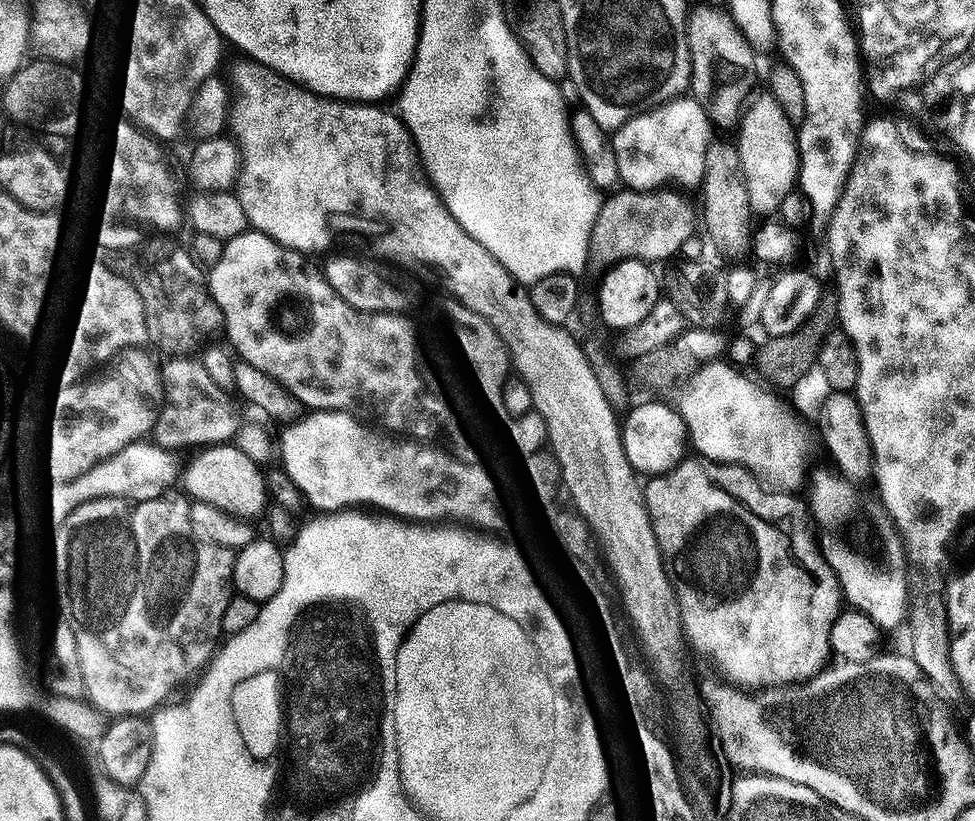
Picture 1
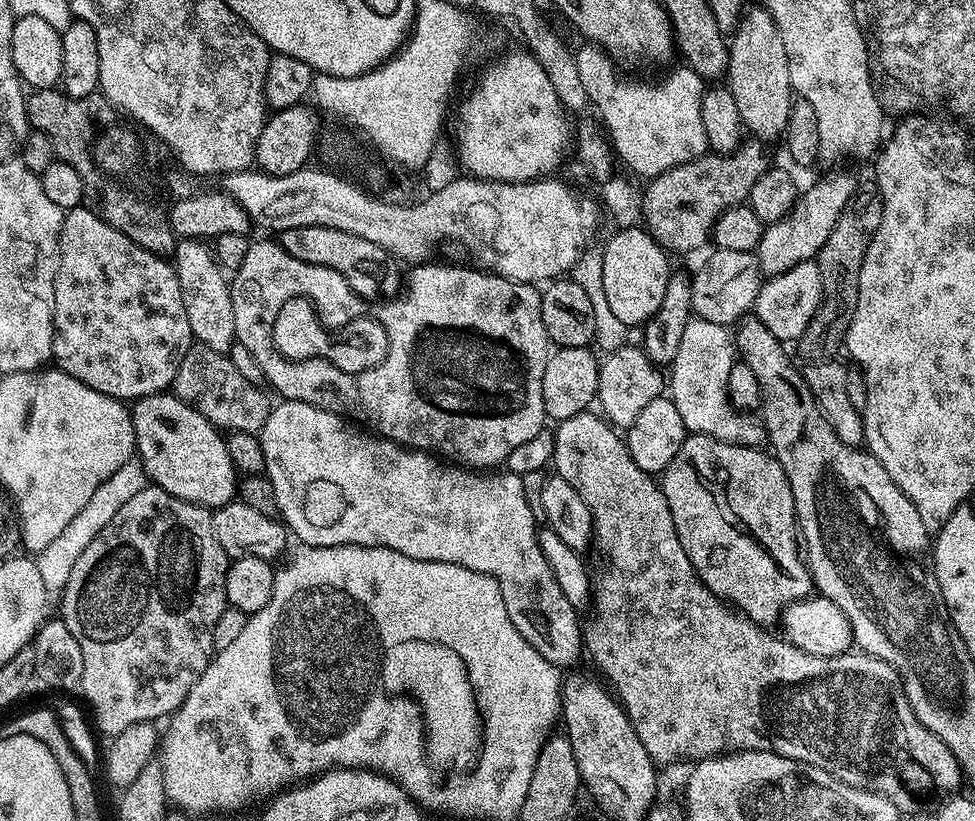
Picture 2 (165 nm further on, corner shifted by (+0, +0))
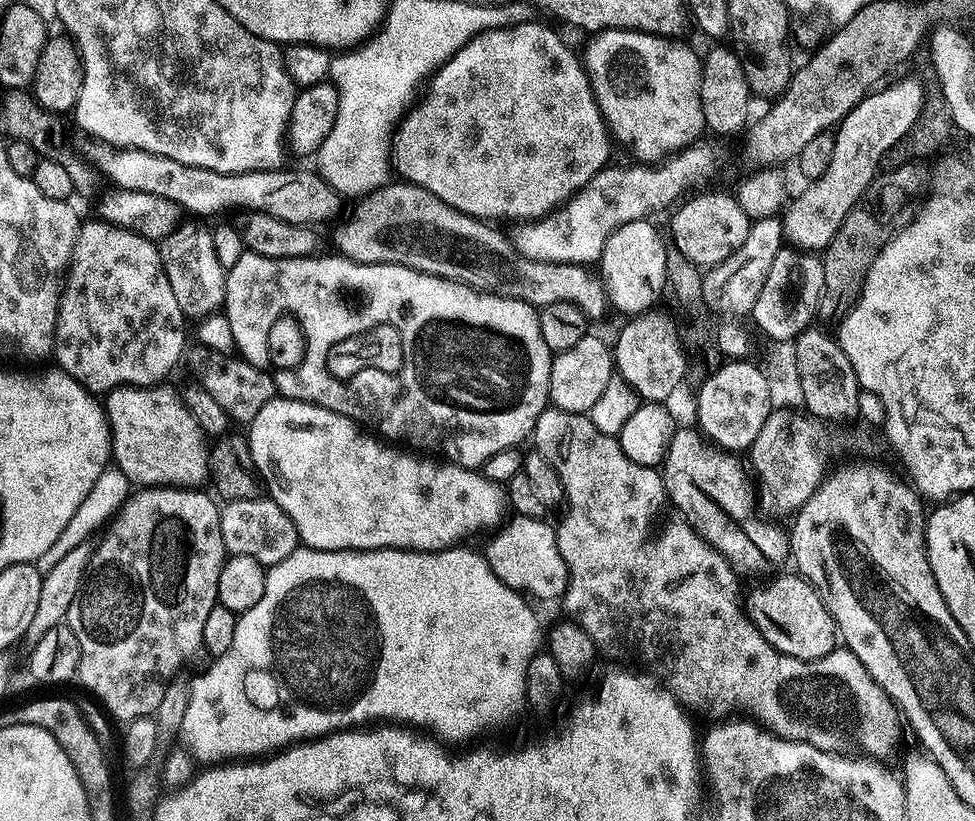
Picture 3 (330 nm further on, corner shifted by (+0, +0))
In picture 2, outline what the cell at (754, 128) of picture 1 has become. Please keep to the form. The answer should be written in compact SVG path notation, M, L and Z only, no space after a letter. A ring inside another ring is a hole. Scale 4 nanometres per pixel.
M751 8L741 15L740 27L730 36L726 87L734 94L745 129L761 142L779 141L794 99L786 42L782 42L782 34L767 8Z

